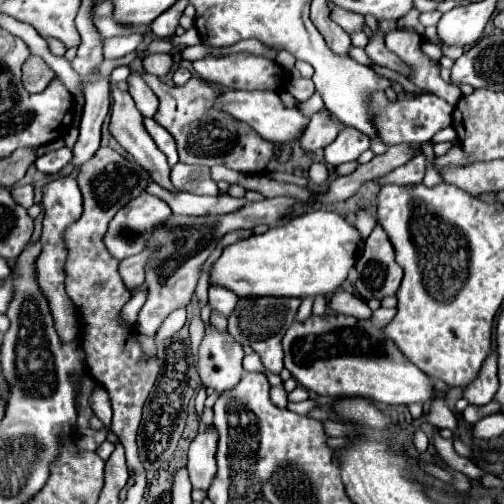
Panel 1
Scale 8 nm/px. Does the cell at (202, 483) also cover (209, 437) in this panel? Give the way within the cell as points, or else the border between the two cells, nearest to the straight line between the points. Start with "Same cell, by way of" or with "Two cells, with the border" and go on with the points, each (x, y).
Same cell, by way of (207, 451)

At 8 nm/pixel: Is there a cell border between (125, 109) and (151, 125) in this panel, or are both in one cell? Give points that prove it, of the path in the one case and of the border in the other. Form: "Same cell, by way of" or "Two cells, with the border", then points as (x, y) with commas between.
Two cells, with the border (144, 118), (145, 129), (151, 134), (160, 152), (167, 156), (170, 166)

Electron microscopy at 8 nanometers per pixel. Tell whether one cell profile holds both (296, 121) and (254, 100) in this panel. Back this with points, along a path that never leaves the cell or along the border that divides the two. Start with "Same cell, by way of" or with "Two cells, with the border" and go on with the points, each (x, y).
Same cell, by way of (289, 115)

